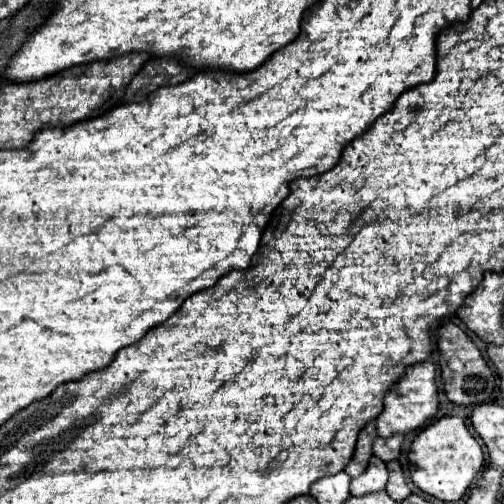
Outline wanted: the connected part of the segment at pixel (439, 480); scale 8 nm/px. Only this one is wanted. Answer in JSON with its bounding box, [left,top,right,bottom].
[407,416,483,502]

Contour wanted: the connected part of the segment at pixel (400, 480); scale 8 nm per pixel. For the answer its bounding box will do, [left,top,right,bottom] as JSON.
[385,460,411,502]

